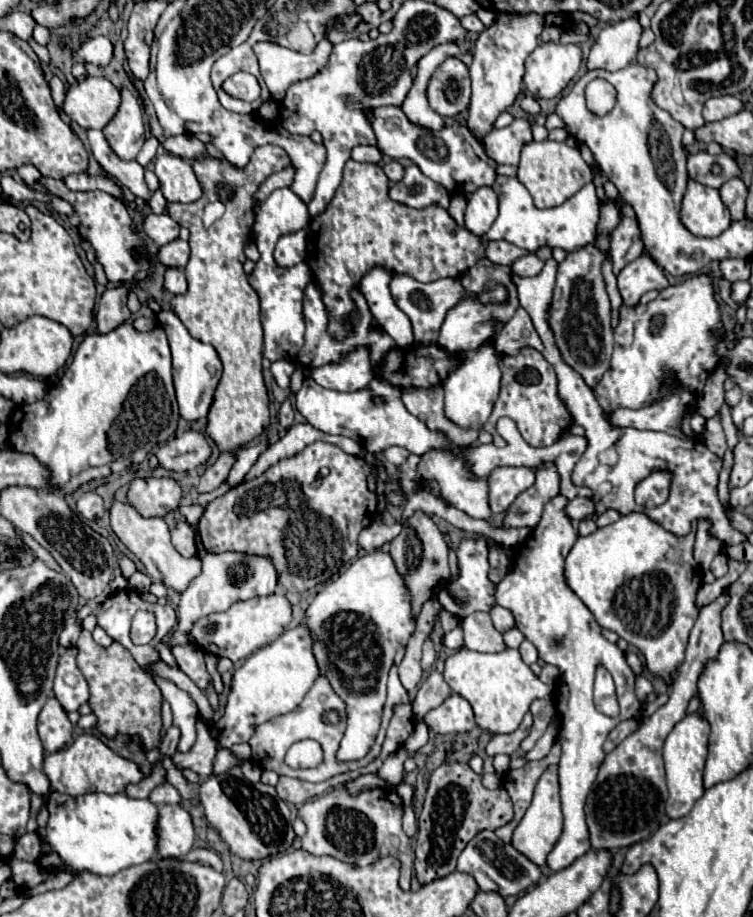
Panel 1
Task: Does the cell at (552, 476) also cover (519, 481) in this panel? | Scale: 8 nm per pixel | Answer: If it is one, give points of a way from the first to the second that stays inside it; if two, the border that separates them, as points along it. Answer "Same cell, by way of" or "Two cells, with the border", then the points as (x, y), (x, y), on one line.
Two cells, with the border (506, 514), (510, 510), (512, 503), (518, 498), (518, 495), (525, 493), (527, 490), (530, 490), (530, 487), (534, 486), (536, 480), (535, 470)

